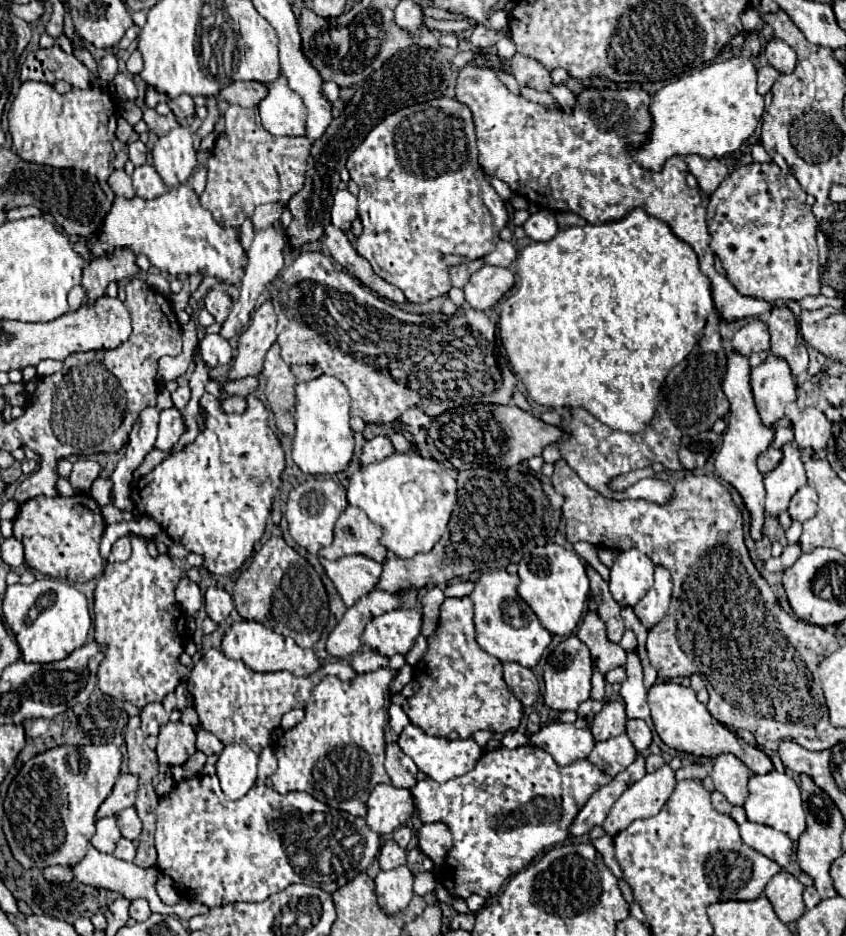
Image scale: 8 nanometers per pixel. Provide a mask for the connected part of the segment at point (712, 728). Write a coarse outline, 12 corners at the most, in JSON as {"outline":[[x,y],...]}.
{"outline":[[691,687],[647,691],[661,741],[691,755],[737,755],[751,773],[771,759],[719,723]]}

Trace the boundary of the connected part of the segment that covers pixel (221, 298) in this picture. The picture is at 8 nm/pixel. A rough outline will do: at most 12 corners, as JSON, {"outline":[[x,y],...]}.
{"outline":[[211,289],[205,309],[223,323],[231,311],[231,297]]}

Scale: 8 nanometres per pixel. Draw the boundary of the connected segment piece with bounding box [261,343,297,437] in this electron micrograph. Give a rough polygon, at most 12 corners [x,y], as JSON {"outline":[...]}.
{"outline":[[275,343],[265,357],[265,397],[283,435],[293,437],[295,377]]}

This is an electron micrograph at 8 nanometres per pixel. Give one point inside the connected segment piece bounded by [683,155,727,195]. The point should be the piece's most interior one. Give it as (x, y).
(709, 173)

